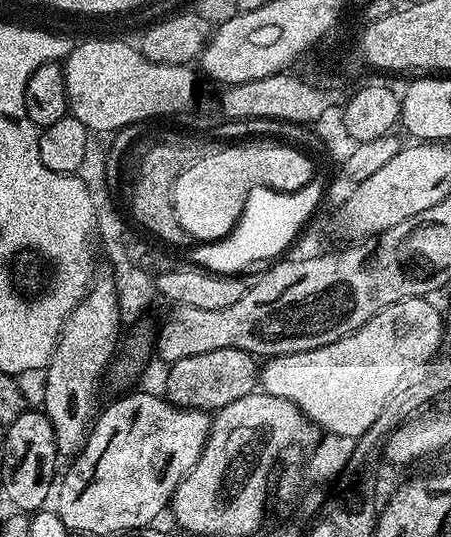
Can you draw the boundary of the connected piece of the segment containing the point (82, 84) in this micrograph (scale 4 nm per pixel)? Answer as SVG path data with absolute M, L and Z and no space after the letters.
M87 40L84 44L76 43L62 61L62 66L70 115L77 117L91 132L118 133L119 128L127 128L130 124L139 124L142 120L154 121L154 112L171 114L171 108L184 108L197 93L194 67L147 60L134 43L126 44L123 40Z

